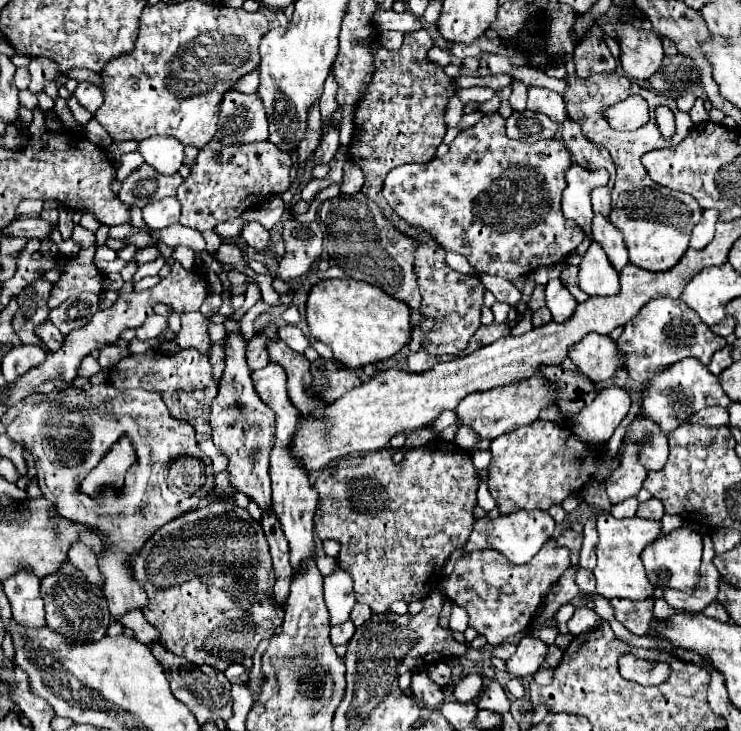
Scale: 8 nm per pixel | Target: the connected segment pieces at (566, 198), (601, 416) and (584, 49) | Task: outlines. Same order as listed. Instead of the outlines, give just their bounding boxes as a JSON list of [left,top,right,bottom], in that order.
[[561,164,609,236],[571,386,631,446],[575,24,617,78]]

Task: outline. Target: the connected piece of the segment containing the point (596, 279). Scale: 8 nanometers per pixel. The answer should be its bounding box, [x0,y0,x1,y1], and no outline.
[579,242,619,296]

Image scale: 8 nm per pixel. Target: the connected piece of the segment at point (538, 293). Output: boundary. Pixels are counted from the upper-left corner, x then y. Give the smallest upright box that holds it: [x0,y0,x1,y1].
[529,286,545,310]

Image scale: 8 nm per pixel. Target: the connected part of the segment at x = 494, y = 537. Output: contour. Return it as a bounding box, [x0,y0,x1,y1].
[443,510,555,576]

